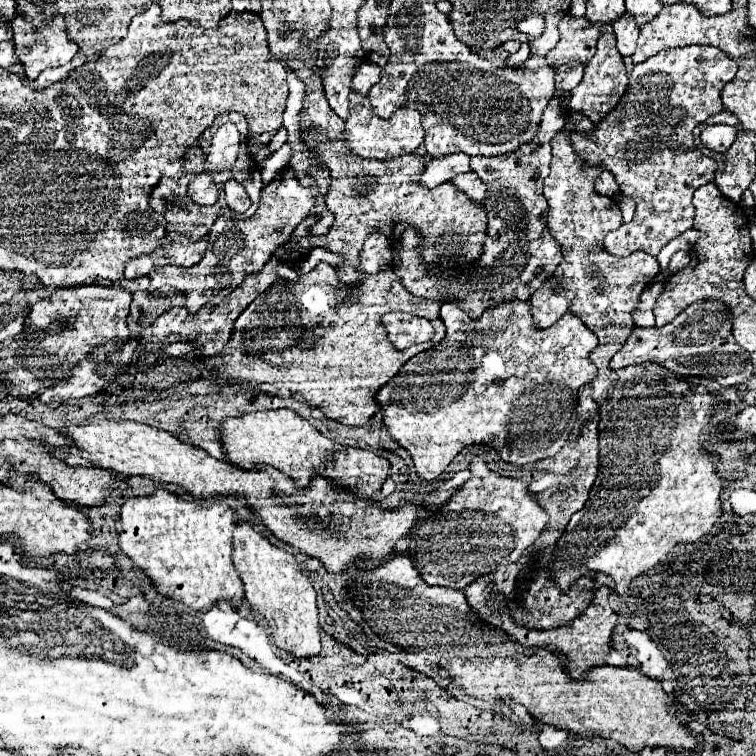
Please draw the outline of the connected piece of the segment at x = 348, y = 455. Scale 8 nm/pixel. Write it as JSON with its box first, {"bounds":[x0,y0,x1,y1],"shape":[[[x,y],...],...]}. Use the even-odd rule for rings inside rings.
{"bounds":[218,409,390,489],"shape":[[[288,409],[256,411],[224,419],[222,425],[218,425],[218,433],[230,463],[242,469],[252,469],[256,463],[268,463],[284,475],[296,479],[300,487],[304,487],[304,483],[308,483],[312,477],[320,475],[346,489],[380,489],[390,469],[388,459],[378,457],[372,451],[334,445],[306,419]]]}

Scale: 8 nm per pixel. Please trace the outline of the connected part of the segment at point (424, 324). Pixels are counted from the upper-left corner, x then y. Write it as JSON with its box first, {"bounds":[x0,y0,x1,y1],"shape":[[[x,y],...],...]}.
{"bounds":[380,313,434,351],"shape":[[[386,313],[380,317],[380,321],[388,333],[388,341],[398,351],[404,351],[416,343],[432,341],[432,337],[434,337],[432,325],[424,319],[416,319],[414,315]]]}

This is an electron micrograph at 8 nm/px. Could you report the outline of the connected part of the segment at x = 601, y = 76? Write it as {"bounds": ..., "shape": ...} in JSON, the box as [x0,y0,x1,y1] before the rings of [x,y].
{"bounds":[568,31,628,123],"shape":[[[610,31],[602,33],[602,37],[598,39],[596,55],[586,65],[586,73],[584,73],[582,83],[572,89],[572,97],[570,97],[568,109],[574,111],[574,113],[586,115],[592,123],[598,123],[620,101],[626,85],[628,85],[628,75],[626,75],[624,59],[622,59],[622,55],[616,49],[616,37]]]}

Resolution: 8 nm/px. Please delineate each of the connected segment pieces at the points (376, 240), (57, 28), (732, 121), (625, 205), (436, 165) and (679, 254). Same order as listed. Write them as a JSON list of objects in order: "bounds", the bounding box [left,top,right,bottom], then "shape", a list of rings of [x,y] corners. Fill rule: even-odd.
[{"bounds":[360,233,392,273],"shape":[[[372,233],[364,243],[360,261],[364,273],[380,273],[382,267],[392,267],[392,251],[388,239],[380,233]]]},{"bounds":[12,15,78,81],"shape":[[[18,15],[18,17],[12,19],[12,29],[14,29],[14,39],[12,41],[14,41],[16,53],[20,57],[20,63],[24,65],[24,73],[30,81],[38,79],[38,75],[48,67],[66,65],[78,53],[78,47],[74,45],[74,41],[70,41],[66,37],[66,27],[64,27],[62,17],[54,17],[54,21],[50,21],[50,25],[42,25],[38,31],[34,31],[30,21],[26,21],[26,17]]]},{"bounds":[706,111,738,127],"shape":[[[722,111],[722,113],[716,113],[710,117],[710,121],[706,121],[706,125],[716,125],[716,123],[722,123],[722,125],[732,125],[732,127],[738,127],[738,119],[730,113],[730,111]]]},{"bounds":[618,197,636,223],"shape":[[[620,197],[620,199],[618,199],[618,207],[620,207],[620,211],[622,211],[624,223],[630,223],[632,217],[634,217],[634,209],[636,209],[634,201],[632,201],[630,197]]]},{"bounds":[420,153,470,187],"shape":[[[452,153],[446,157],[436,157],[426,163],[426,169],[420,177],[422,185],[436,187],[440,183],[450,181],[450,177],[456,177],[458,173],[470,171],[470,157],[466,153]]]},{"bounds":[670,251,688,273],"shape":[[[676,251],[674,255],[672,255],[672,259],[670,259],[670,271],[672,273],[676,273],[676,271],[680,271],[680,269],[684,269],[686,265],[688,265],[688,253],[686,251]]]}]

